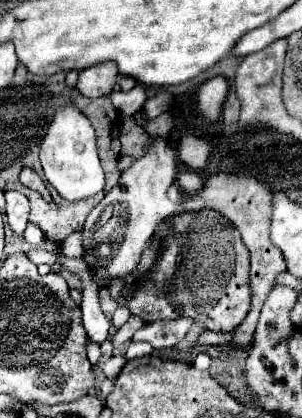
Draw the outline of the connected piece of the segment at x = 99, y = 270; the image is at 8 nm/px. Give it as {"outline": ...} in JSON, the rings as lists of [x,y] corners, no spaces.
{"outline":[[[149,135],[149,143],[145,147],[145,155],[137,159],[127,171],[121,173],[119,183],[105,193],[101,203],[89,213],[83,227],[83,247],[85,261],[93,269],[99,287],[105,287],[113,277],[121,277],[131,273],[141,257],[143,245],[153,235],[159,221],[169,215],[204,208],[204,201],[199,198],[189,201],[173,202],[167,199],[167,189],[177,179],[175,151],[167,145],[161,135]]]}

